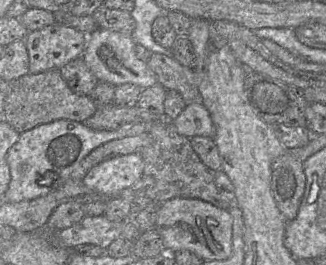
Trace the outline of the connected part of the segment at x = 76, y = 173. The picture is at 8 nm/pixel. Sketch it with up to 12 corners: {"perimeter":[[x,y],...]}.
{"perimeter":[[148,132],[108,141],[72,172],[74,182],[111,158],[139,153],[152,143]]}

